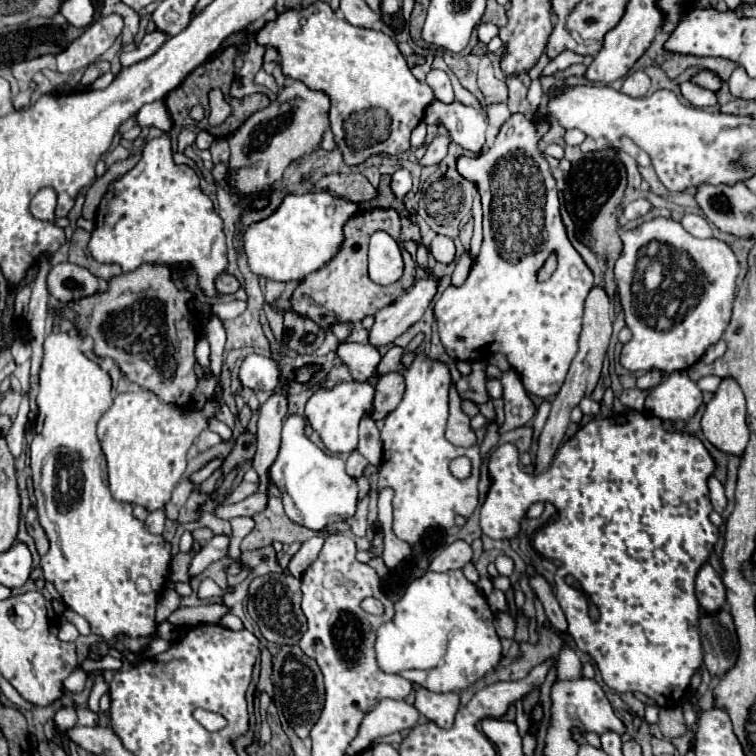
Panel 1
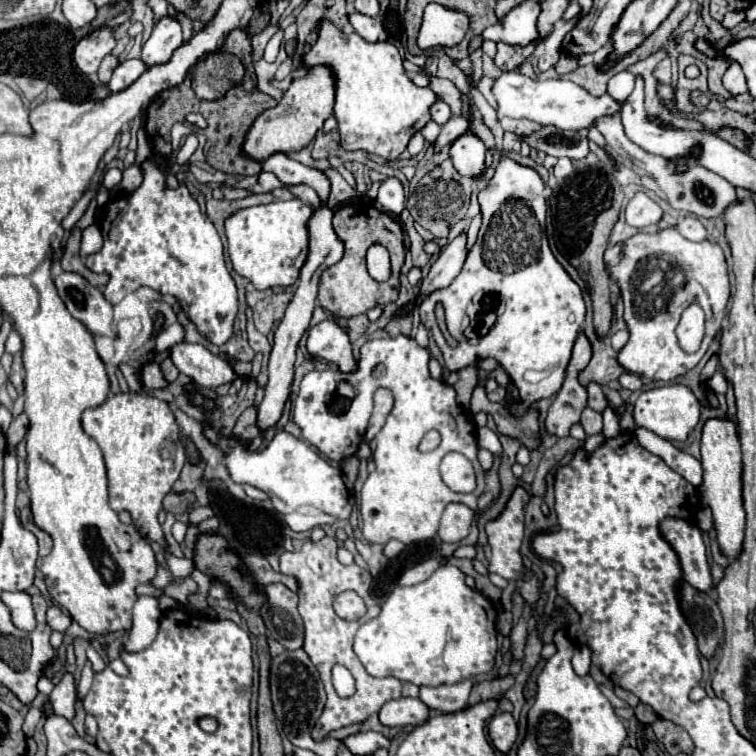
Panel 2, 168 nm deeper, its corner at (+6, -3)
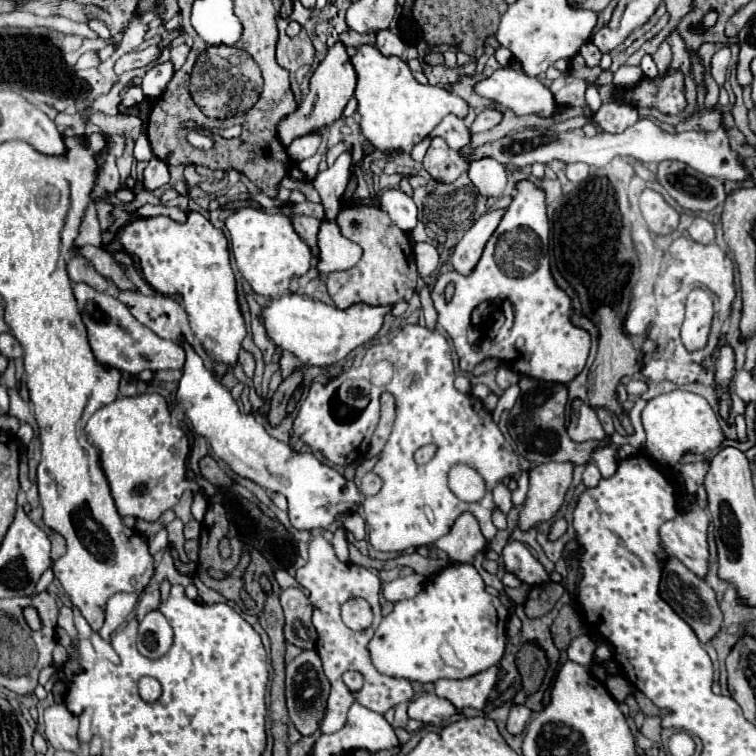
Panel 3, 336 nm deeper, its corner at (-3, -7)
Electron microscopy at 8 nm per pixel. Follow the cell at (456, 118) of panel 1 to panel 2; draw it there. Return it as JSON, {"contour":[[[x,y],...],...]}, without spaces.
{"contour":[[[473,132],[463,134],[451,146],[451,162],[453,162],[455,170],[461,176],[471,176],[477,180],[483,178],[485,154],[487,154],[487,148]]]}

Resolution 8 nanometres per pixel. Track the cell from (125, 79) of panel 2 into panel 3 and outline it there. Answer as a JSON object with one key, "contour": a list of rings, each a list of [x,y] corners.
{"contour":[[[130,84],[122,96],[122,104],[124,106],[134,106],[134,104],[140,104],[144,100],[144,92],[140,86],[136,84]]]}

